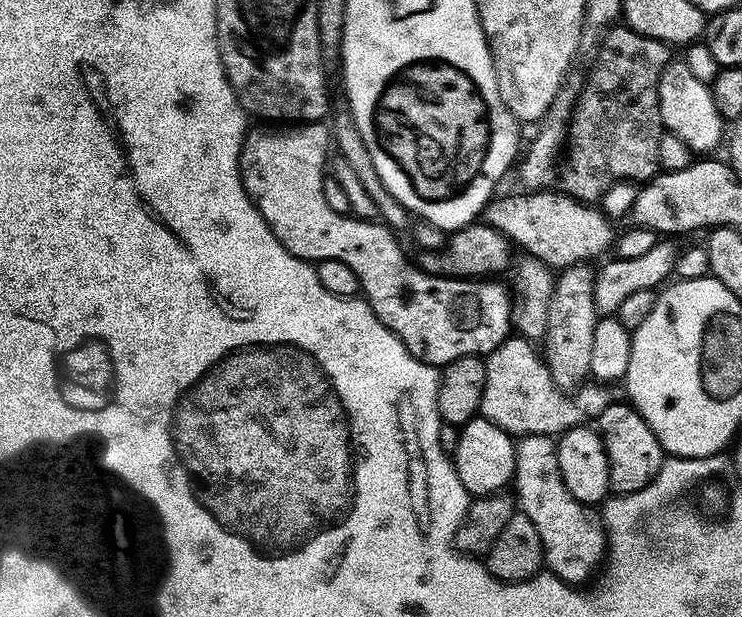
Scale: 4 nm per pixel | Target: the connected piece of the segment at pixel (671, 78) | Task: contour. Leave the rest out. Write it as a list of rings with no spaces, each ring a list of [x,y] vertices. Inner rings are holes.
[[[683,62],[668,63],[660,79],[658,98],[665,129],[678,134],[678,138],[682,138],[682,142],[686,142],[686,146],[690,146],[693,153],[712,154],[719,144],[721,147],[726,136],[726,120],[720,115],[711,87],[698,82],[698,78],[690,74]]]

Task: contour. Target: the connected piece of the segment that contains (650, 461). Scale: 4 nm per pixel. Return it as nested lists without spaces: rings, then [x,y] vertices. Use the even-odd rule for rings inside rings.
[[[623,403],[608,404],[598,417],[598,431],[604,443],[610,470],[608,482],[611,491],[616,494],[642,490],[656,479],[666,459],[664,447],[658,442],[654,430],[650,430],[646,418],[642,418],[642,414],[638,414],[638,410],[631,403]]]

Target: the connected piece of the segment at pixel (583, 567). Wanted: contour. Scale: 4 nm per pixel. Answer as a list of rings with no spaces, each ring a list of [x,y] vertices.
[[[525,434],[515,441],[516,475],[514,500],[519,511],[538,530],[547,571],[573,586],[584,583],[597,572],[606,560],[606,533],[601,513],[591,504],[578,502],[562,482],[558,470],[558,454],[553,437]]]

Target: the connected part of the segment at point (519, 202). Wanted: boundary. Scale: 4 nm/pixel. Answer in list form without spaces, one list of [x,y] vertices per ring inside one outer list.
[[[532,190],[528,196],[500,196],[488,201],[482,213],[483,223],[506,236],[518,249],[525,248],[533,260],[541,260],[553,270],[563,270],[573,264],[592,262],[595,256],[611,249],[613,221],[599,207],[572,199],[559,191]]]

